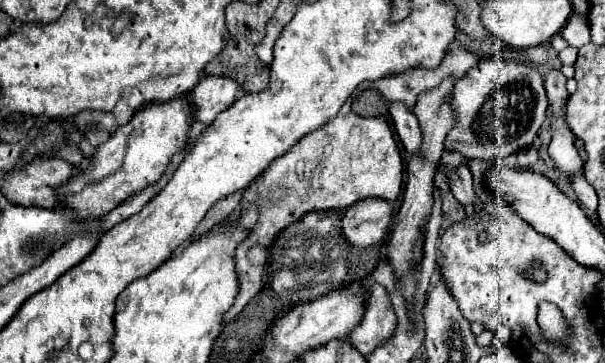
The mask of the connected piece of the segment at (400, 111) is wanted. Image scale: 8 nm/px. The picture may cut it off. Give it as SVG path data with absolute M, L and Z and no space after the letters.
M399 102L391 104L389 114L393 118L395 130L397 130L399 138L401 138L401 142L403 142L405 150L411 152L411 154L419 152L419 148L423 144L423 134L421 134L421 128L417 124L415 114L409 108L405 108L403 104L399 104Z

